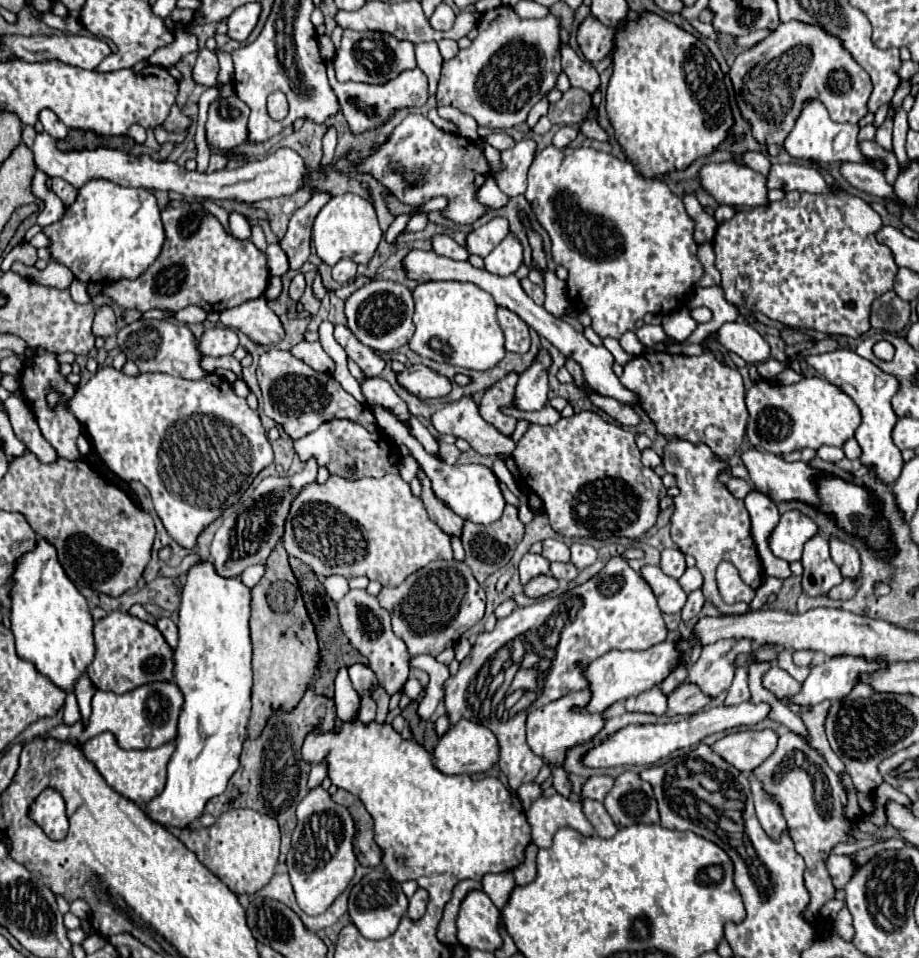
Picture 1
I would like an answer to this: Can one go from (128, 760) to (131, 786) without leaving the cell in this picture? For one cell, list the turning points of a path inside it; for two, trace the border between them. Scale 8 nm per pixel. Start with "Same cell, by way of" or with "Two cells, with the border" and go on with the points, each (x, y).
Same cell, by way of (121, 772)

